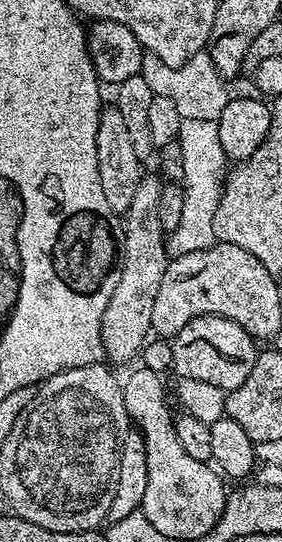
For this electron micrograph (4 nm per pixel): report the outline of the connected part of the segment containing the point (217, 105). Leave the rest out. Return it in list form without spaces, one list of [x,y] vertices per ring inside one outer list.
[[[207,50],[199,51],[182,66],[166,65],[161,58],[145,52],[140,75],[146,81],[153,95],[167,97],[177,106],[181,119],[186,120],[218,120],[222,110],[232,99],[263,99],[261,90],[253,80],[246,75],[236,76],[228,82],[218,74],[213,64],[212,56]]]

